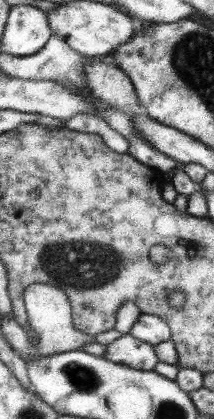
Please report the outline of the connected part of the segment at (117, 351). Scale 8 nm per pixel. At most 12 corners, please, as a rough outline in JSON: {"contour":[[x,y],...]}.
{"contour":[[129,333],[102,357],[140,371],[158,363],[153,346]]}

